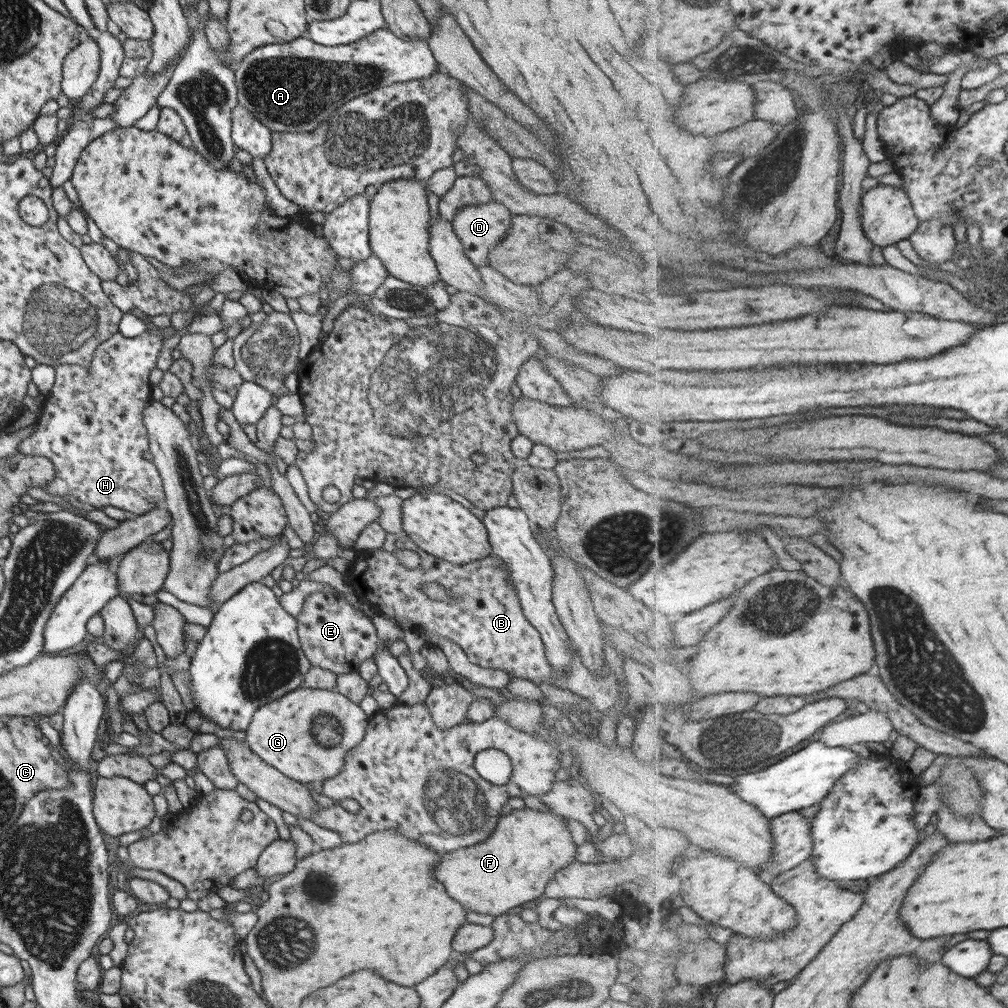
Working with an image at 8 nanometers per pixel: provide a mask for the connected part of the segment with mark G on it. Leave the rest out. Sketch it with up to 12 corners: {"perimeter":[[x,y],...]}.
{"perimeter":[[335,690],[262,704],[245,743],[301,784],[323,782],[369,717]]}

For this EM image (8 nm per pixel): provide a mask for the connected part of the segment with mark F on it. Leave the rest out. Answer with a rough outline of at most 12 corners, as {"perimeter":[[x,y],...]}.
{"perimeter":[[512,810],[435,878],[477,914],[542,896],[575,862],[567,823]]}

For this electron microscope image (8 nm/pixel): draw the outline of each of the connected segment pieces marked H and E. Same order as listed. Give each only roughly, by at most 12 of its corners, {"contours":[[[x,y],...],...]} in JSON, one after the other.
{"contours":[[[168,329],[53,368],[18,444],[42,490],[136,515],[163,504],[142,458]],[[334,592],[295,616],[313,667],[357,671],[378,648],[372,620]]]}

